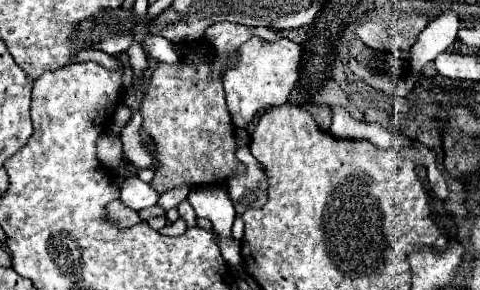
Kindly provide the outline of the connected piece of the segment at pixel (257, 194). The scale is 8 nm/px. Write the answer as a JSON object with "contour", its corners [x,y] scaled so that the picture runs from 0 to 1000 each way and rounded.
{"contour":[[[496,507],[492,541],[513,562],[517,590],[508,610],[479,610],[475,617],[475,666],[479,686],[492,714],[492,762],[483,783],[483,817],[488,824],[504,824],[504,755],[500,741],[521,721],[521,714],[550,714],[554,707],[554,672],[558,672],[558,603],[550,590],[550,576],[542,576],[542,562],[529,548],[529,534],[521,528],[521,507]]]}

